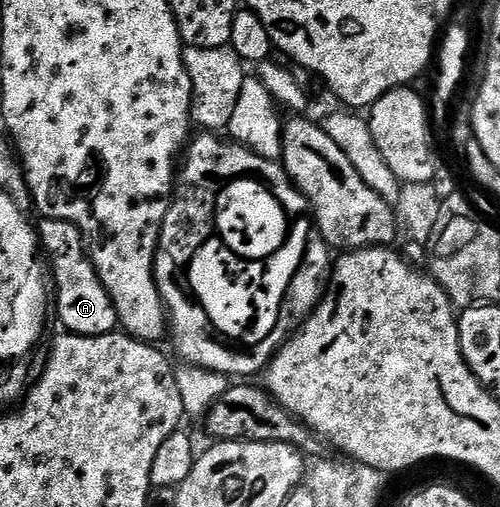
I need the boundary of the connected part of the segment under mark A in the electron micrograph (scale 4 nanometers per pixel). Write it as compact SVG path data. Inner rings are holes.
M42 217L40 221L40 249L51 267L52 285L55 287L55 314L58 319L61 317L61 322L65 325L62 327L70 334L82 334L83 336L114 333L118 329L119 323L113 307L113 300L97 275L97 270L93 267L93 261L89 259L89 253L85 250L85 241L79 228L62 218Z

